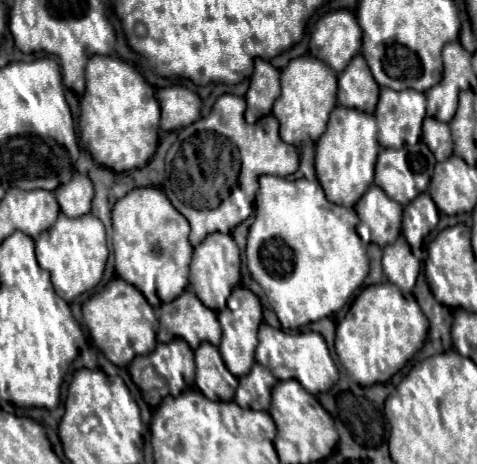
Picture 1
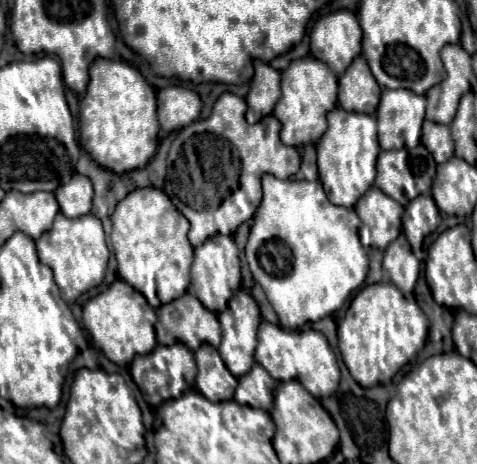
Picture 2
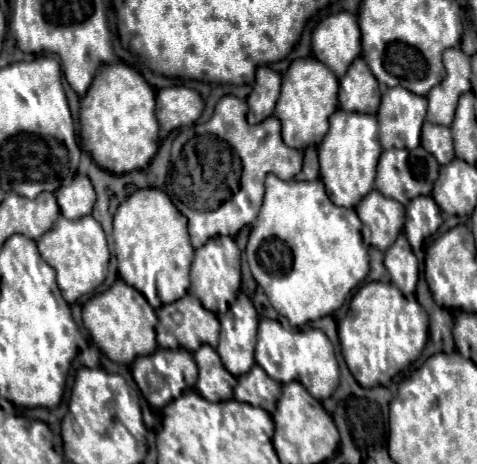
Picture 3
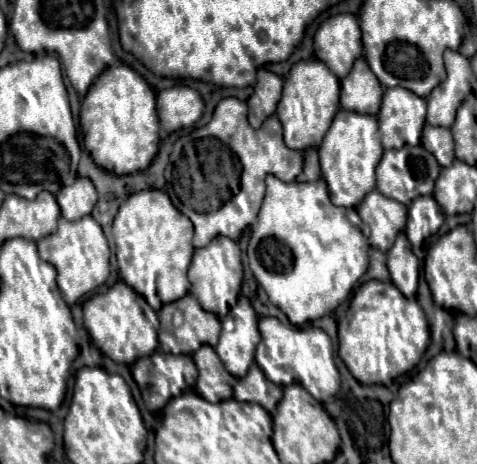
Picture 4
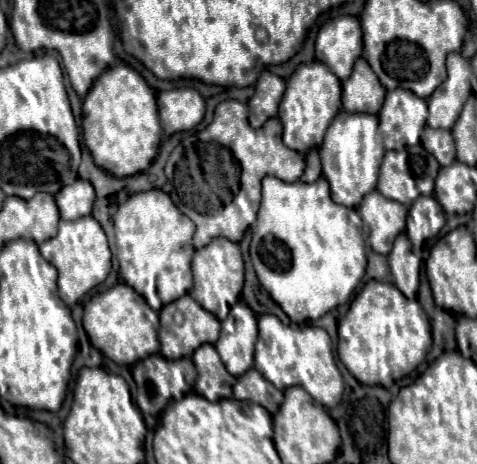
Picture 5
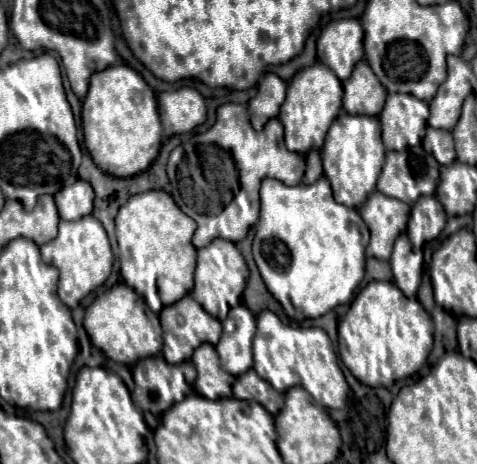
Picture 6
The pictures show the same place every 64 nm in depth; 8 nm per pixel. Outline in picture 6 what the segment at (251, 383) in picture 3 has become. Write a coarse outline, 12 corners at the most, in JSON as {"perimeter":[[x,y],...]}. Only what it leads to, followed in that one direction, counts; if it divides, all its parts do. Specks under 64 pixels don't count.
{"perimeter":[[248,370],[237,377],[233,397],[256,401],[278,414],[284,396]]}

